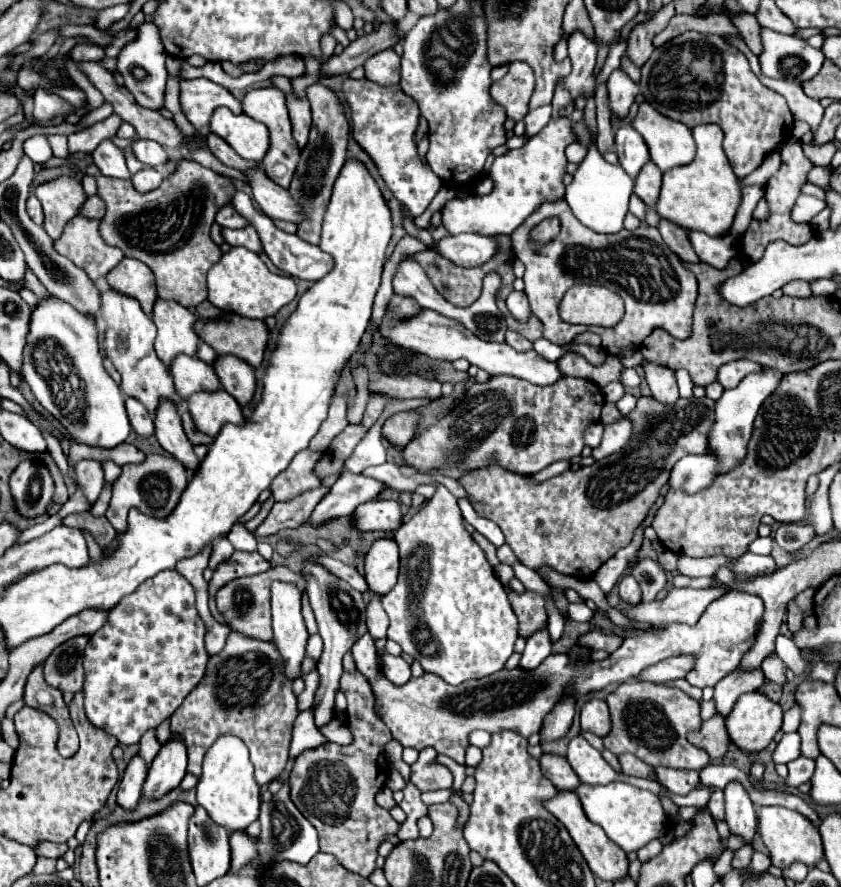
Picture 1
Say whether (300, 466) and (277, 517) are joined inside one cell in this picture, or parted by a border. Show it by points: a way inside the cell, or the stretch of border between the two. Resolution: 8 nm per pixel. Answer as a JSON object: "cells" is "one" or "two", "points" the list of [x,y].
{"cells":"two","points":[[276,502],[287,502],[293,500],[294,498],[301,496],[304,492],[319,488],[321,485]]}

